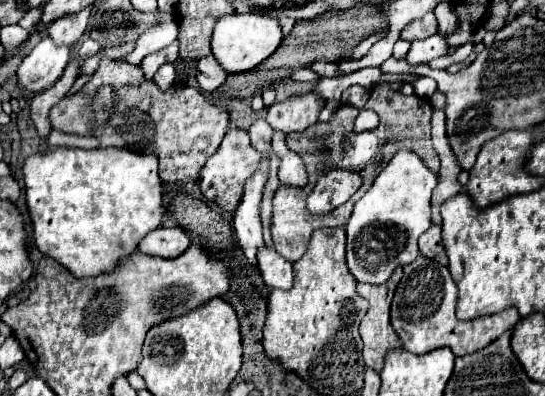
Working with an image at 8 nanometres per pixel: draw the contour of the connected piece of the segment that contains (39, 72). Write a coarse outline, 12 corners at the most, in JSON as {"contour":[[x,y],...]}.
{"contour":[[45,37],[17,69],[27,91],[51,87],[71,47]]}

